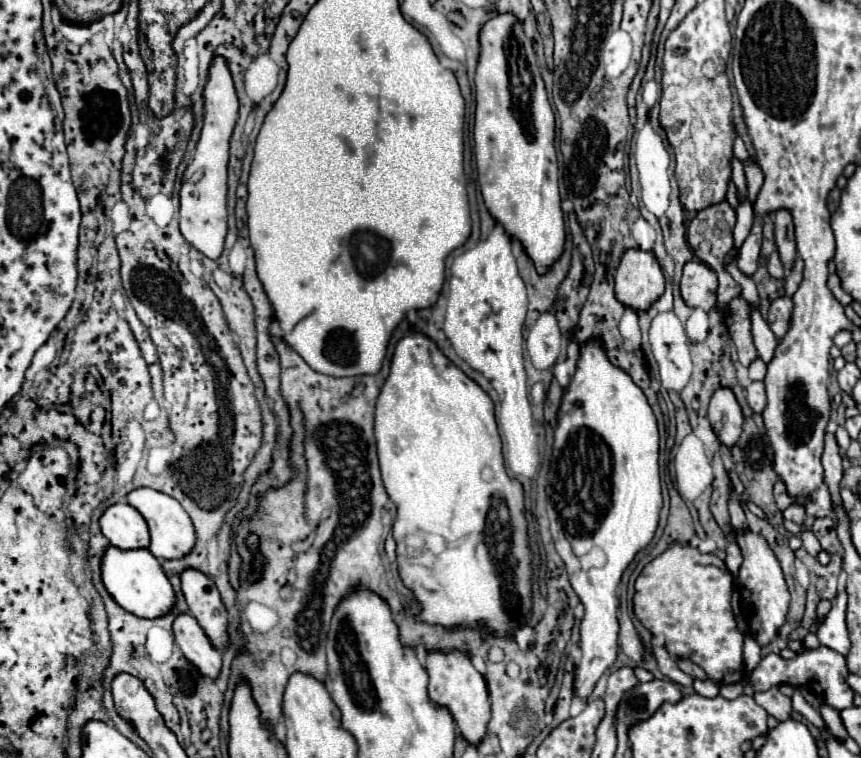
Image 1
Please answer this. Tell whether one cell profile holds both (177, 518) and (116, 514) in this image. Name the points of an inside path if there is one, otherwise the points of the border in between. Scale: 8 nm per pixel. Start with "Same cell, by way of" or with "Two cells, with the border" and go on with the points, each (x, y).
Two cells, with the border (123, 501), (137, 509), (147, 522), (150, 533), (150, 545), (148, 548)

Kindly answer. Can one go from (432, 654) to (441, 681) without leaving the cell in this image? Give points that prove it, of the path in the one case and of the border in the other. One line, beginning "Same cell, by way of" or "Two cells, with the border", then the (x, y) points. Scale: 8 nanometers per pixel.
Same cell, by way of (436, 668)

